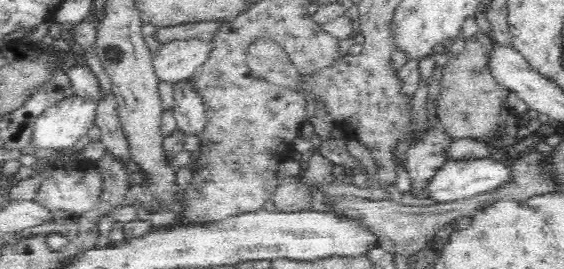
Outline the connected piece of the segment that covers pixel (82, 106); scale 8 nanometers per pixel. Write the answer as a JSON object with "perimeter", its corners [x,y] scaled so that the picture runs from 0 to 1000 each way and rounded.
{"perimeter":[[[140,357],[103,375],[62,454],[55,543],[76,558],[122,554],[170,465],[174,387]]]}

